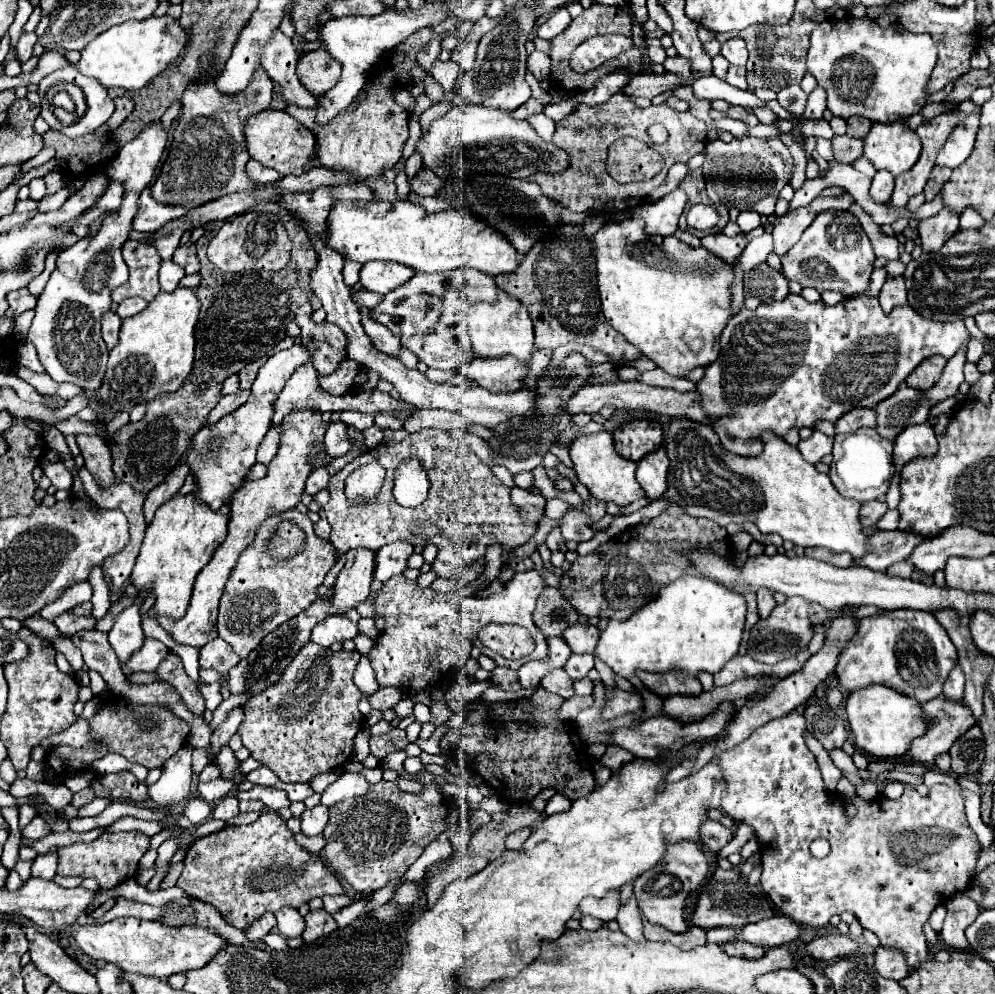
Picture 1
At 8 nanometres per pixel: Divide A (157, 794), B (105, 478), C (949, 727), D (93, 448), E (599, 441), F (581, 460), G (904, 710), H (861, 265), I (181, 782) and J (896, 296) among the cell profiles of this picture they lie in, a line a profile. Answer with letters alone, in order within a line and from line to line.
A I
B D
C
E F
G
H
J

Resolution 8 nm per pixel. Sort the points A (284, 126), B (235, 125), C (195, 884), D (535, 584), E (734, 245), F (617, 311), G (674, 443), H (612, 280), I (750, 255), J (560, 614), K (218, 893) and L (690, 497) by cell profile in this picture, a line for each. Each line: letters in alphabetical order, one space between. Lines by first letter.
A
B
C K
D
E
F H
G L
I
J

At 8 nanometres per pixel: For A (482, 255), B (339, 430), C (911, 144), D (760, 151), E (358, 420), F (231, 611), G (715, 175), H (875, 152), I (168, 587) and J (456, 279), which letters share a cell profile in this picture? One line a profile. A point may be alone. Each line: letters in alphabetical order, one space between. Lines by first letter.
A
B
C H
D G
E
F
I
J

